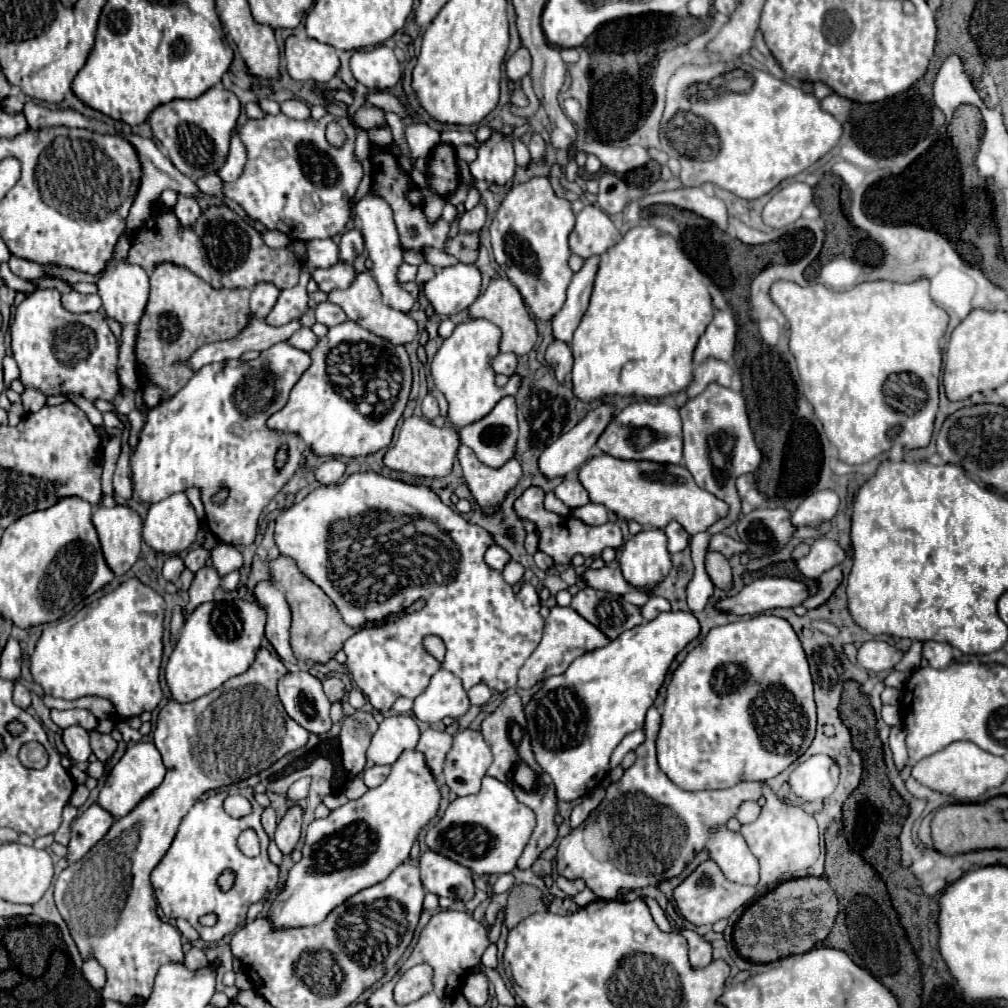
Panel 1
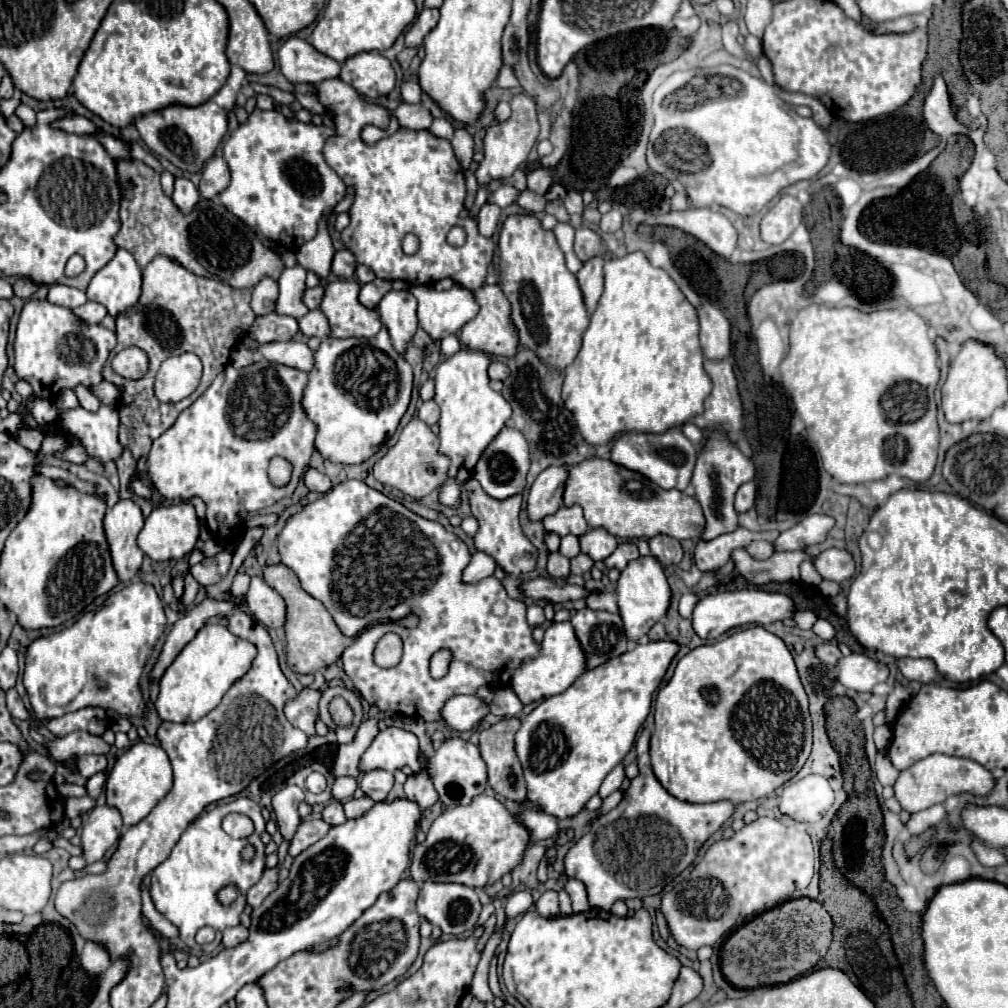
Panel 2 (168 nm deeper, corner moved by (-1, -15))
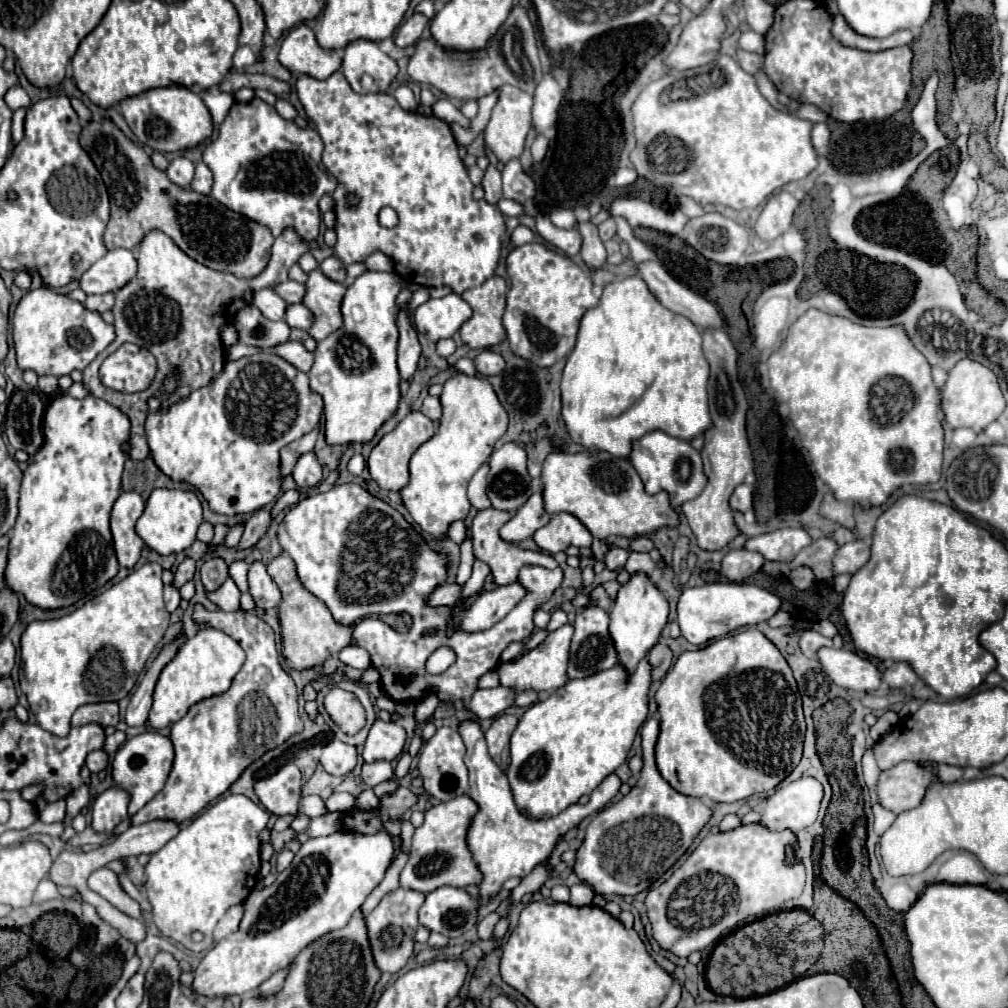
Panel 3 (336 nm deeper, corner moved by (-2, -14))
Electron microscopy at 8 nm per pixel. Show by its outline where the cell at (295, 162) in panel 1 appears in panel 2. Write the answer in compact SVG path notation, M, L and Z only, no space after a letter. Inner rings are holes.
M254 109L246 123L240 123L230 139L222 147L222 157L230 169L230 185L218 195L220 203L246 225L250 225L258 235L284 245L284 249L296 251L306 241L314 239L318 231L318 221L346 195L346 185L342 179L326 165L322 157L322 143L334 135L330 127L316 127L312 123L300 123L296 119L284 117L280 111Z

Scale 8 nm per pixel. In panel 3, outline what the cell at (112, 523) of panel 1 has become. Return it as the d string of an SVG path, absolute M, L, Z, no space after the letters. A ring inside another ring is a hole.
M123 492L111 510L111 532L113 532L113 546L121 568L133 570L137 564L143 540L135 534L135 522L145 510L145 502L137 492Z

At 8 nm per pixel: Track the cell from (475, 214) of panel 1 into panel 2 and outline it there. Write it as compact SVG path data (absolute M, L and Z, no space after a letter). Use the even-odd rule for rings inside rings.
M484 203L480 207L478 213L478 229L484 237L492 237L496 227L498 227L498 219L500 219L500 207L496 203Z

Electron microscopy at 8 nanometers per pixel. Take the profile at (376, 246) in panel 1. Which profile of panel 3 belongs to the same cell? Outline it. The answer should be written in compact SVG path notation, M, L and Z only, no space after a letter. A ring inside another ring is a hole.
M419 288L413 292L411 300L405 302L397 310L397 326L399 326L399 346L397 346L397 366L401 380L407 380L415 370L417 370L417 360L421 354L421 346L417 340L417 330L413 328L411 314L417 306L429 300L429 290Z

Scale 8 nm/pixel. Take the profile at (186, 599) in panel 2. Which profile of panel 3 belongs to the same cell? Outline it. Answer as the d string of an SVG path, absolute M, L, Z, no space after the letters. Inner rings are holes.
M185 558L181 564L179 564L179 568L177 568L177 572L175 572L175 580L173 580L173 584L177 586L177 588L181 588L185 582L189 582L189 580L193 580L193 574L195 574L195 568L197 568L197 564L195 564L195 560L191 560L191 558Z

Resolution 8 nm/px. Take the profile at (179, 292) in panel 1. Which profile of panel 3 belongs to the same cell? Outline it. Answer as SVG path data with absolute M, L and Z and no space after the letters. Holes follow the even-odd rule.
M159 230L149 232L143 238L143 242L137 248L137 262L139 262L137 276L115 294L113 326L117 338L113 346L107 350L113 350L115 346L121 346L125 342L149 348L149 352L157 358L157 376L153 378L151 386L143 392L137 394L115 392L103 386L103 382L99 380L99 364L105 358L103 354L97 358L97 364L87 366L83 370L83 382L93 396L111 402L131 420L129 456L133 460L145 460L149 456L149 446L145 446L145 420L149 414L147 400L159 394L159 384L173 366L179 366L185 378L183 384L177 388L177 392L171 396L171 406L187 398L191 392L207 386L207 382L215 378L213 368L217 364L217 350L221 354L225 352L219 336L221 326L231 324L235 320L235 314L239 314L239 310L243 310L251 302L253 290L247 286L247 280L235 278L233 274L215 272L191 260L183 250L179 250L179 246L169 236L165 236Z

